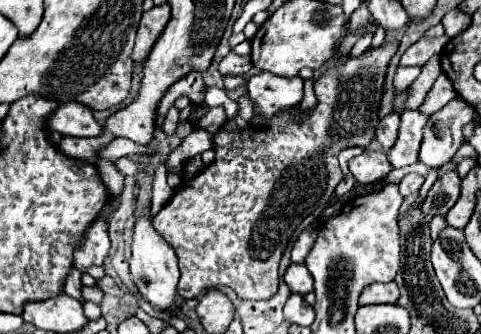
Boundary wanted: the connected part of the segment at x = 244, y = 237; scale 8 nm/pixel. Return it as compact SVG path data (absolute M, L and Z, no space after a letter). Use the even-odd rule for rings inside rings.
M386 40L382 46L366 50L358 58L340 58L342 66L330 68L316 80L314 94L318 104L306 112L300 112L296 106L276 114L266 124L254 124L252 100L246 94L236 100L238 114L212 136L214 162L180 184L168 204L154 216L154 228L174 246L180 260L180 298L198 298L204 290L224 286L232 288L240 300L268 300L278 292L278 264L292 232L308 214L330 200L342 180L340 166L336 164L338 152L352 146L368 148L376 136L386 70L396 50L398 42Z

